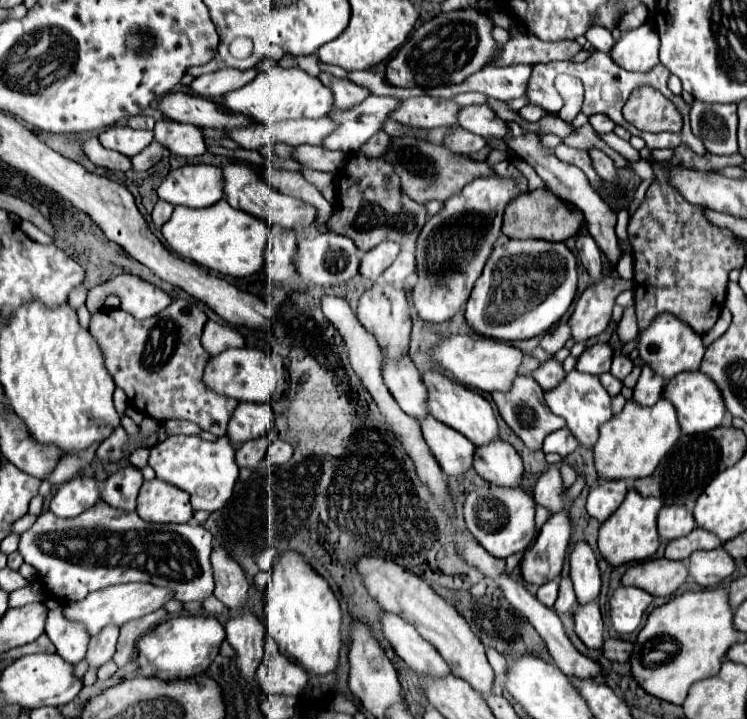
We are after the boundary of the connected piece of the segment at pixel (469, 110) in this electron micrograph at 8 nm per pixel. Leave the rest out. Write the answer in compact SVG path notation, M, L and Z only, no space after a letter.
M464 106L458 114L458 124L484 140L506 138L510 132L508 124L490 106Z

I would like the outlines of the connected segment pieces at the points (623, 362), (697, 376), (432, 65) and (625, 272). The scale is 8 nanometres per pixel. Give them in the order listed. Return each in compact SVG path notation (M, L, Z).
M614 356L612 360L612 368L610 368L610 374L616 376L618 380L624 380L632 370L632 360L626 358L626 356Z
M682 372L678 376L674 376L672 380L666 382L662 398L668 398L668 402L672 402L672 406L676 408L678 414L678 424L682 434L696 434L696 432L708 432L716 426L722 424L724 420L724 402L720 396L720 390L716 388L716 384L702 372Z
M462 8L442 12L424 22L412 36L400 46L398 54L386 66L386 82L398 88L436 88L462 84L470 74L482 70L492 56L496 56L496 40L492 38L492 20L478 8Z
M628 252L620 258L620 262L618 262L618 266L616 266L616 272L620 274L620 278L632 280L632 256L630 256Z

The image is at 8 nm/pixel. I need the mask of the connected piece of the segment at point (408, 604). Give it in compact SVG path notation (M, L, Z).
M362 558L358 562L358 570L364 578L370 596L376 598L378 604L388 612L396 612L400 618L408 620L408 624L412 624L420 632L420 636L424 636L424 640L428 640L442 654L442 658L452 668L454 676L460 676L484 696L492 694L494 670L488 664L484 646L480 638L470 630L468 622L456 612L456 608L452 608L452 604L440 598L422 578L414 576L398 564L380 558Z

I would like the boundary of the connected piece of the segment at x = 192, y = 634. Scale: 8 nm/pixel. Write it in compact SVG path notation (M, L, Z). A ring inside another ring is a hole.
M178 616L158 624L152 632L140 636L136 644L136 664L142 676L174 682L202 674L216 658L222 640L226 638L224 626L216 618L202 616Z

